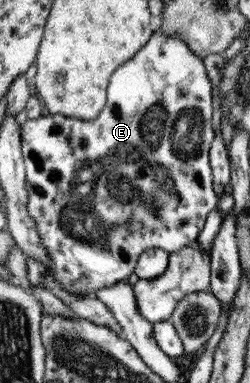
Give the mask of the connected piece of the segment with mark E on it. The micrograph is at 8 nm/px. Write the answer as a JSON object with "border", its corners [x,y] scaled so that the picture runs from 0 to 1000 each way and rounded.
{"border":[[[628,73],[596,107],[516,159],[480,170],[440,201],[428,227],[428,269],[404,295],[364,316],[336,319],[304,305],[240,298],[156,303],[112,311],[80,332],[88,407],[104,436],[104,491],[112,499],[108,546],[148,585],[156,624],[204,674],[204,715],[252,755],[308,775],[344,775],[380,765],[388,752],[436,749],[468,736],[508,731],[540,708],[560,666],[596,648],[644,648],[672,663],[712,658],[788,629],[828,564],[868,538],[872,509],[852,493],[852,454],[840,433],[836,392],[856,360],[844,303],[852,300],[848,222],[820,185],[812,151],[784,146],[756,120],[716,97],[668,97]]]}

